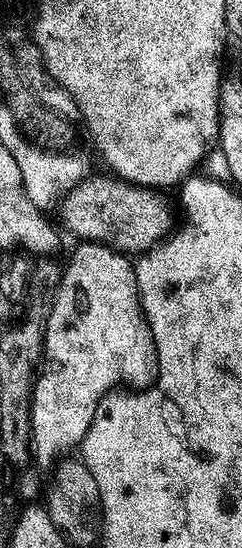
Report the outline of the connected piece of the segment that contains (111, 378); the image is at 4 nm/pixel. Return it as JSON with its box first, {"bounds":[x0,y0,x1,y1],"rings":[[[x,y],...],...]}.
{"bounds":[31,241,158,451],"rings":[[[82,241],[77,244],[70,264],[65,264],[62,283],[55,299],[46,329],[45,358],[35,383],[31,405],[32,443],[35,448],[56,451],[64,447],[77,448],[92,425],[96,405],[112,389],[129,385],[145,389],[158,377],[158,349],[146,315],[142,311],[142,297],[138,294],[135,264],[113,247],[102,243]]]}

